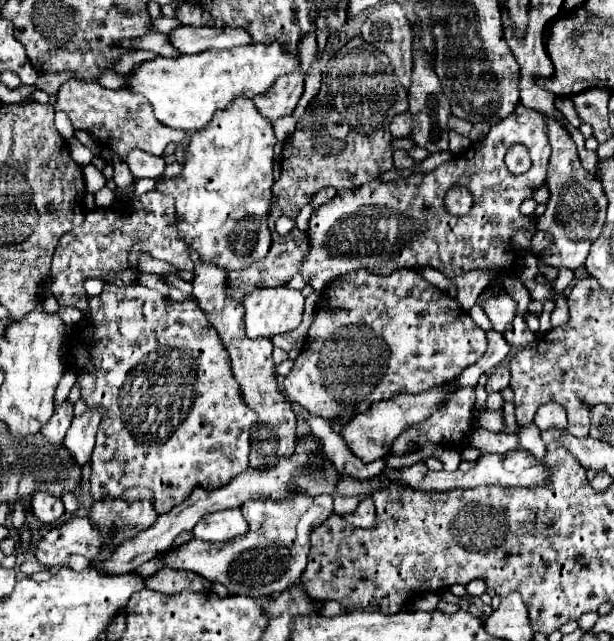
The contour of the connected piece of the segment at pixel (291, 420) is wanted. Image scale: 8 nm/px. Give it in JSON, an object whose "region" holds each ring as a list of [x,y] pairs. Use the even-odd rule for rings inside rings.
{"region":[[[194,262],[194,296],[198,298],[198,306],[206,314],[208,322],[216,328],[218,336],[222,338],[228,354],[232,372],[236,376],[236,382],[240,384],[242,396],[246,404],[258,412],[258,420],[252,426],[250,434],[250,468],[272,468],[280,458],[292,456],[292,450],[296,446],[296,412],[292,408],[292,402],[286,400],[284,392],[278,388],[274,362],[272,362],[272,342],[270,338],[256,338],[250,340],[244,336],[242,326],[242,304],[224,292],[228,280],[228,270],[220,268],[210,262]]]}

